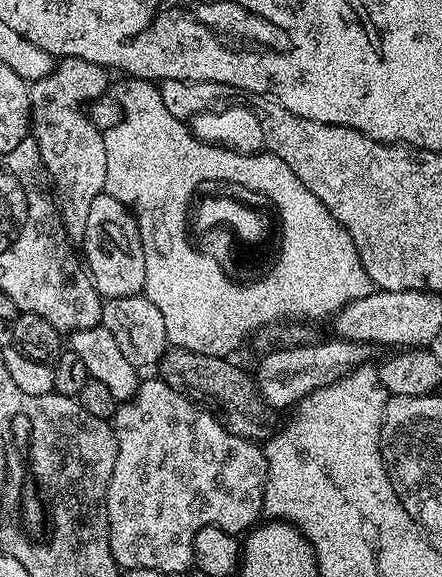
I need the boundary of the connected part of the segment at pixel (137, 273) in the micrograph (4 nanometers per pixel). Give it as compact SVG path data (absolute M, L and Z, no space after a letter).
M105 192L96 196L89 210L81 254L92 282L104 299L143 294L145 252L139 235L139 225L128 207L122 206L116 198Z

